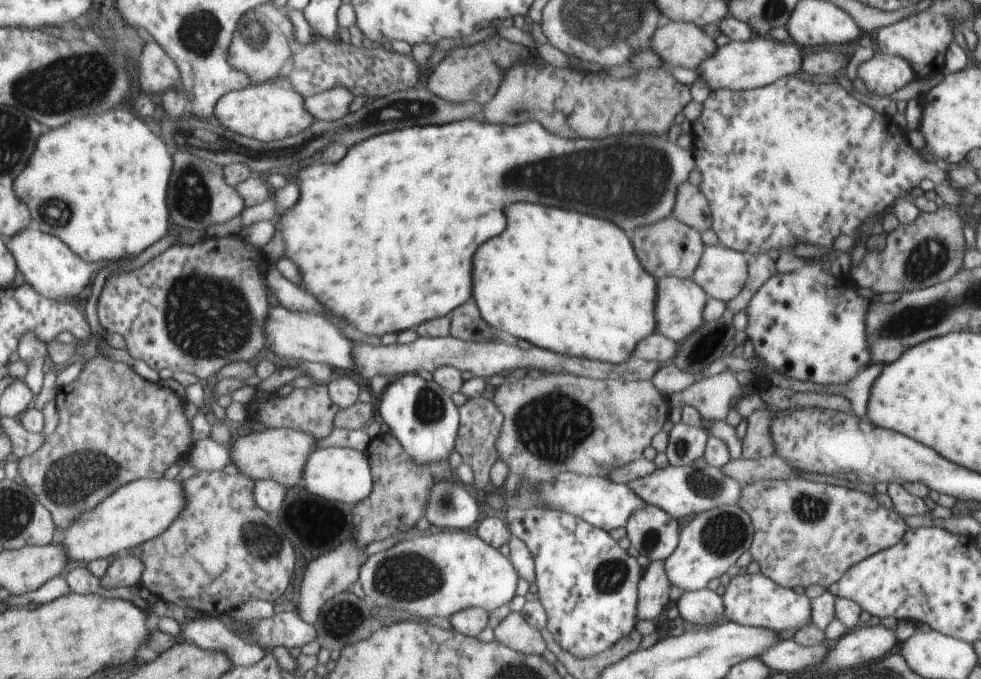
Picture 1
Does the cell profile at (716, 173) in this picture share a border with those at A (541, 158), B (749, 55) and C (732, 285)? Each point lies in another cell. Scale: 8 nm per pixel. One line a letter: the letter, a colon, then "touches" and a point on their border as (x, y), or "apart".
A: touches (693, 158)
B: touches (754, 87)
C: touches (733, 249)

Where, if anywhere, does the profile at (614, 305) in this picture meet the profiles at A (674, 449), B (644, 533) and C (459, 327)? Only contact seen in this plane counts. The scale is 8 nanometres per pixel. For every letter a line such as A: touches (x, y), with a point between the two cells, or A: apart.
A: apart
B: apart
C: touches (481, 315)

